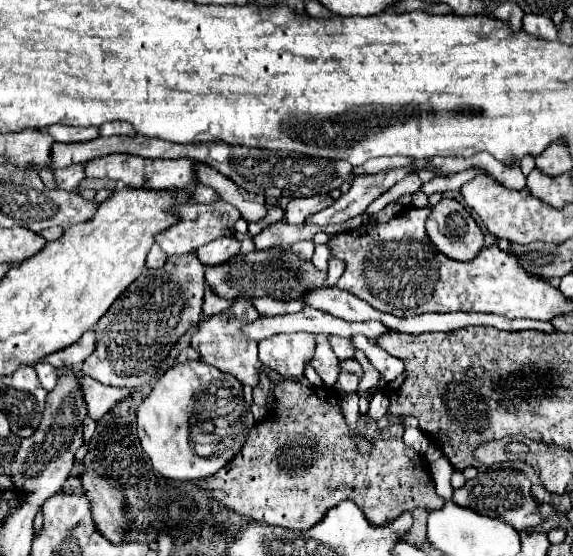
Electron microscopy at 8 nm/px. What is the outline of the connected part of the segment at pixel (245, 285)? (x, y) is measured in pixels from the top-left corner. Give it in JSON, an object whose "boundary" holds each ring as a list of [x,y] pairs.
{"boundary":[[[271,247],[271,249],[255,249],[247,255],[235,255],[221,265],[207,265],[205,267],[205,283],[217,295],[225,299],[239,299],[239,297],[273,297],[279,301],[299,299],[309,289],[325,287],[327,271],[317,271],[311,261],[301,259],[299,255],[291,253],[291,249]]]}

